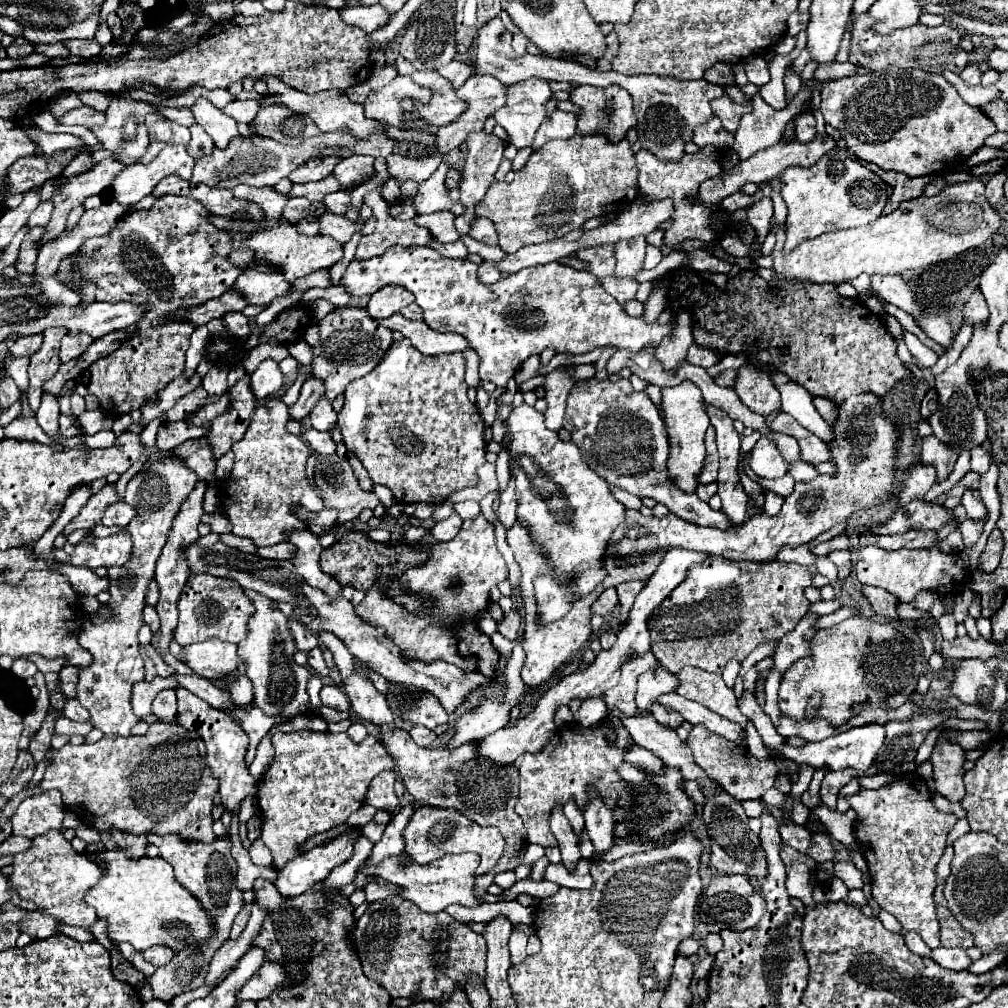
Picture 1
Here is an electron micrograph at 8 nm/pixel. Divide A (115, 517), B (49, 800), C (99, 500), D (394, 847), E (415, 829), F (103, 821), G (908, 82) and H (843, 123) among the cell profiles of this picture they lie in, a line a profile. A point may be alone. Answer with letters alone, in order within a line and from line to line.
A
B
C
D
E
F
G H

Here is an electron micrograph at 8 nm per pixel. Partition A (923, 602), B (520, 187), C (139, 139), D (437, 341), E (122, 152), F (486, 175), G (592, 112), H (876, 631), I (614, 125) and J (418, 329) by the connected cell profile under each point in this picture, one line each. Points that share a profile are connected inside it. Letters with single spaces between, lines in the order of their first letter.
A
B
C E
D J
F
G I
H

